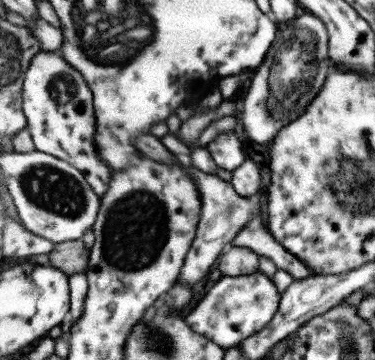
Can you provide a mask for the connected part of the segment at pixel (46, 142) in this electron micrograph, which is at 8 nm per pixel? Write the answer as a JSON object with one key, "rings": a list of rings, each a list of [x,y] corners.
{"rings":[[[42,51],[31,61],[29,70],[25,73],[24,80],[24,113],[28,118],[27,128],[31,131],[36,149],[41,152],[56,156],[58,159],[70,162],[78,168],[87,178],[89,184],[95,189],[95,194],[103,200],[103,196],[110,189],[112,168],[100,155],[96,145],[98,124],[94,108],[94,94],[84,74],[59,53]]]}

